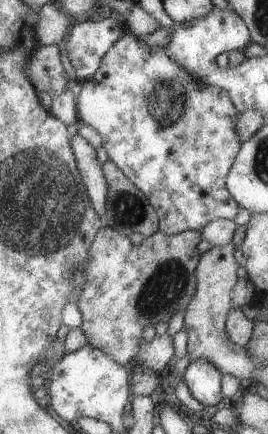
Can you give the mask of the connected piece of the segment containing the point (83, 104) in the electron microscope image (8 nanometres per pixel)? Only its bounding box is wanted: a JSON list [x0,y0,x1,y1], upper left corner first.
[75,33,240,235]

